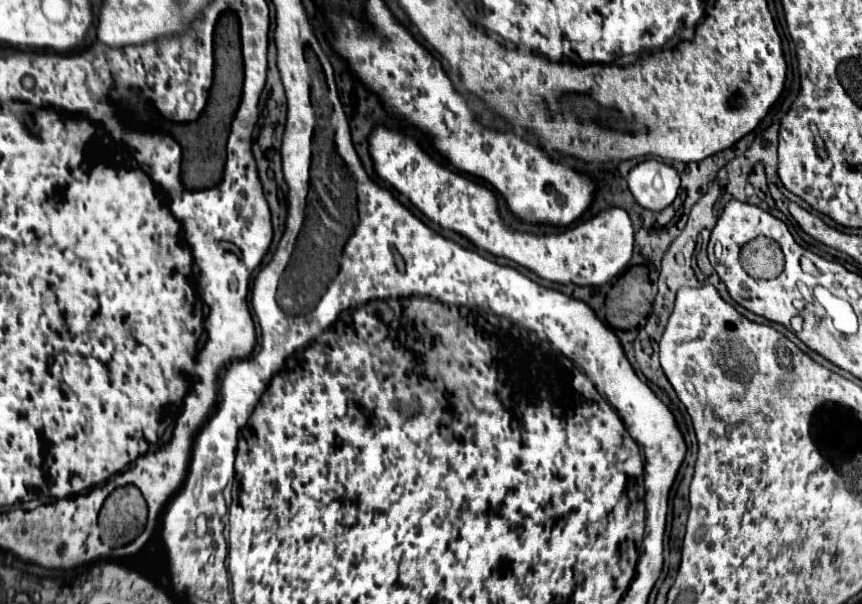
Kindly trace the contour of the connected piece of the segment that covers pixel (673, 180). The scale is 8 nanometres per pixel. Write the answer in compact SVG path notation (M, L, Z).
M647 159L629 171L627 183L641 207L661 211L677 197L679 173L667 163Z

